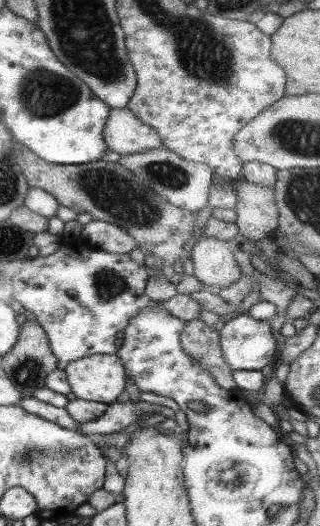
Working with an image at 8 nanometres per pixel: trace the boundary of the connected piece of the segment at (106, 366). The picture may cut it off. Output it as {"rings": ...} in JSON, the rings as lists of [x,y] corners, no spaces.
{"rings":[[[114,354],[87,355],[72,360],[63,372],[72,395],[96,403],[114,402],[126,381],[123,364]]]}

